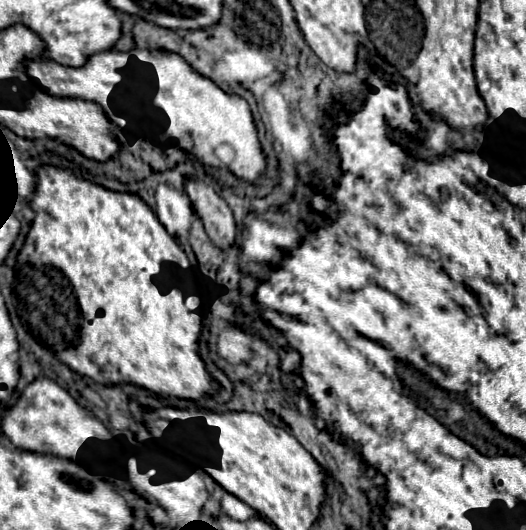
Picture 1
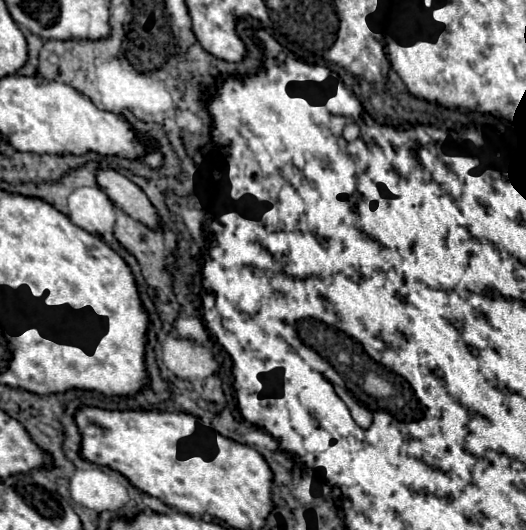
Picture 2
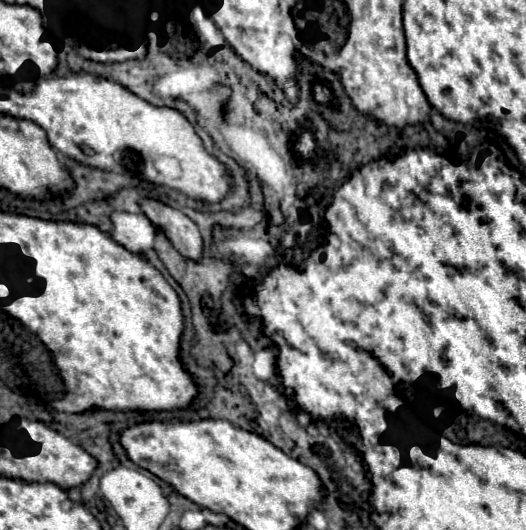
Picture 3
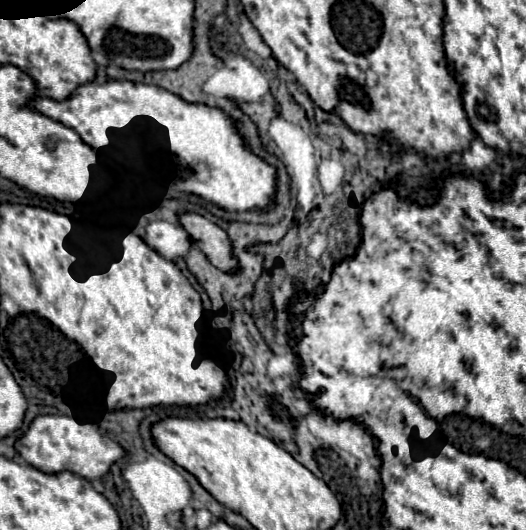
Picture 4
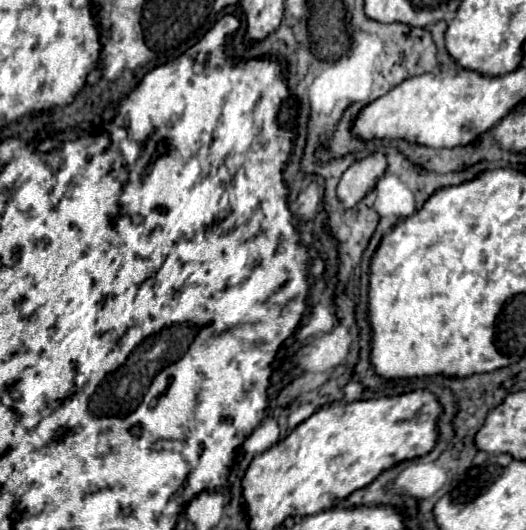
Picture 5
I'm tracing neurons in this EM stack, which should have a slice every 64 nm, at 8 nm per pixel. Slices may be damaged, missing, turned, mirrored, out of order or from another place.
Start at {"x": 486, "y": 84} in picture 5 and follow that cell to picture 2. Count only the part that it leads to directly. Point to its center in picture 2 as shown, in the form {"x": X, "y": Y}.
{"x": 35, "y": 115}

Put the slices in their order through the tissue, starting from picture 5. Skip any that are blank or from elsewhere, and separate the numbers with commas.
5, 2, 1, 3, 4

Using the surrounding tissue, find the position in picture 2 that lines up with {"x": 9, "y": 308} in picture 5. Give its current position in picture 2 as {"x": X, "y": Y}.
{"x": 491, "y": 293}

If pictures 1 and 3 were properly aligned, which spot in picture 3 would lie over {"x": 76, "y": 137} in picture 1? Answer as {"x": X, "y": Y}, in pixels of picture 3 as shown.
{"x": 4, "y": 161}

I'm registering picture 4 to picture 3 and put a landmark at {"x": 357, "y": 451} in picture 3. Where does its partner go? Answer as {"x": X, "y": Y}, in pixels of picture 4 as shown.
{"x": 365, "y": 466}

